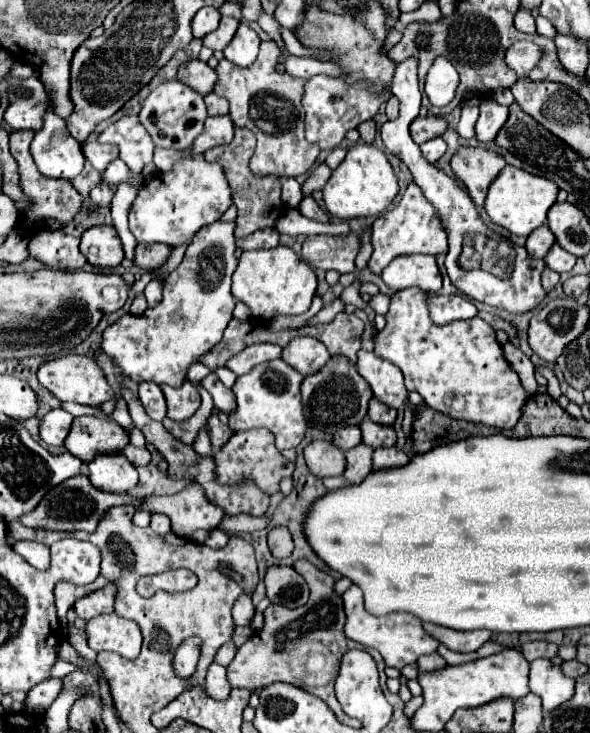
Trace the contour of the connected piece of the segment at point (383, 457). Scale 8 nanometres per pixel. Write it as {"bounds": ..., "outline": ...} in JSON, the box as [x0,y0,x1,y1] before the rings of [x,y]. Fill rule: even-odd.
{"bounds":[374,448,410,470],"outline":[[[376,448],[374,450],[374,470],[380,468],[394,468],[394,466],[404,466],[410,458],[396,448]]]}

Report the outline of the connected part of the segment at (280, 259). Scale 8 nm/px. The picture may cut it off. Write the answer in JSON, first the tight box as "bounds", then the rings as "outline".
{"bounds":[232,246,316,320],"outline":[[[276,246],[270,250],[244,250],[234,272],[232,294],[236,300],[244,302],[256,318],[270,320],[278,314],[302,314],[310,308],[316,294],[316,274],[288,246]]]}

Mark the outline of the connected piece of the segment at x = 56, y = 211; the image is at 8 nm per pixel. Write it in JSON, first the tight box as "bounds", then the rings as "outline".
{"bounds":[10,132,82,232],"outline":[[[12,132],[10,134],[10,152],[14,160],[18,162],[18,174],[20,174],[20,184],[24,194],[32,200],[32,204],[22,212],[22,228],[36,232],[38,228],[44,226],[46,218],[56,218],[60,224],[70,222],[76,212],[82,206],[82,196],[72,188],[68,180],[48,180],[44,174],[38,172],[32,156],[30,156],[30,142],[34,138],[34,132]]]}

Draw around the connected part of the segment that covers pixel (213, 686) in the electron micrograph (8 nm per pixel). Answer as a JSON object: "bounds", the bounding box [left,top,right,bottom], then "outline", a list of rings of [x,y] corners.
{"bounds":[204,662,230,700],"outline":[[[214,662],[214,664],[208,668],[206,684],[204,684],[204,686],[206,686],[206,692],[208,692],[212,698],[216,698],[216,700],[228,698],[228,694],[230,694],[230,684],[228,684],[228,680],[226,680],[226,668]]]}

